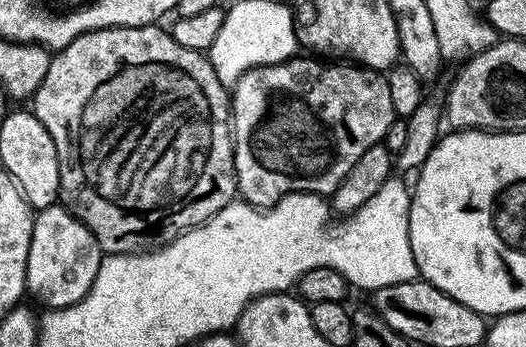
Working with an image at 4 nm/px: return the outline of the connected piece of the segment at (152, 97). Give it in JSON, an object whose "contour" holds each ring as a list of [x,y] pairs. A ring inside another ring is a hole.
{"contour":[[[152,23],[123,28],[97,28],[80,34],[75,40],[68,42],[68,46],[57,49],[51,55],[48,74],[44,74],[44,82],[40,82],[32,97],[34,116],[40,118],[44,130],[48,130],[48,134],[52,134],[52,142],[56,142],[56,154],[60,162],[58,195],[61,207],[71,212],[94,235],[106,254],[133,254],[171,244],[175,236],[205,224],[220,209],[231,204],[236,196],[234,141],[227,85],[220,82],[216,70],[203,53],[188,50],[188,46],[180,46],[173,34],[158,27],[162,26]]]}

